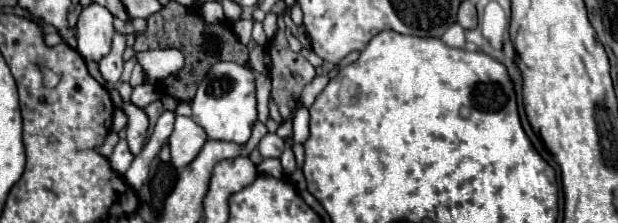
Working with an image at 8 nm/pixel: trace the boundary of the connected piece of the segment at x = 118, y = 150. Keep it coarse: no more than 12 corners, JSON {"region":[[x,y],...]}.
{"region":[[120,137],[110,157],[118,175],[128,171],[134,155],[126,139]]}

